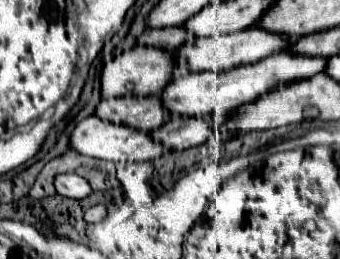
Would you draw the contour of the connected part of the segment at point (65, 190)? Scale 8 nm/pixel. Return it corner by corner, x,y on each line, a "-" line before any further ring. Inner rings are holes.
62,173
54,177
54,187
58,195
62,197
72,197
72,199
84,199
92,193
90,185
86,179
78,177
76,173

